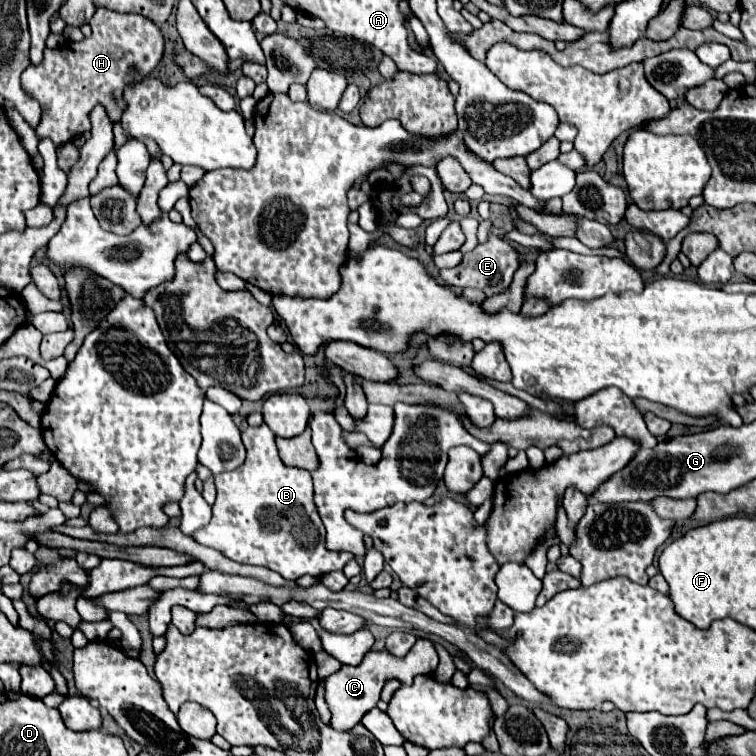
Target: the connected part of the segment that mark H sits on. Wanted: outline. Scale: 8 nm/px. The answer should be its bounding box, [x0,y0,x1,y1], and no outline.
[21,7,165,147]

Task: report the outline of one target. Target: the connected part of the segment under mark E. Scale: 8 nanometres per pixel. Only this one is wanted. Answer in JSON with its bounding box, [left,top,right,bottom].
[439,235,519,297]

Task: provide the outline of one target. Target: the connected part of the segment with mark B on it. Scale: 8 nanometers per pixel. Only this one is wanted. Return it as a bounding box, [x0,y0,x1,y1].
[193,423,353,579]

